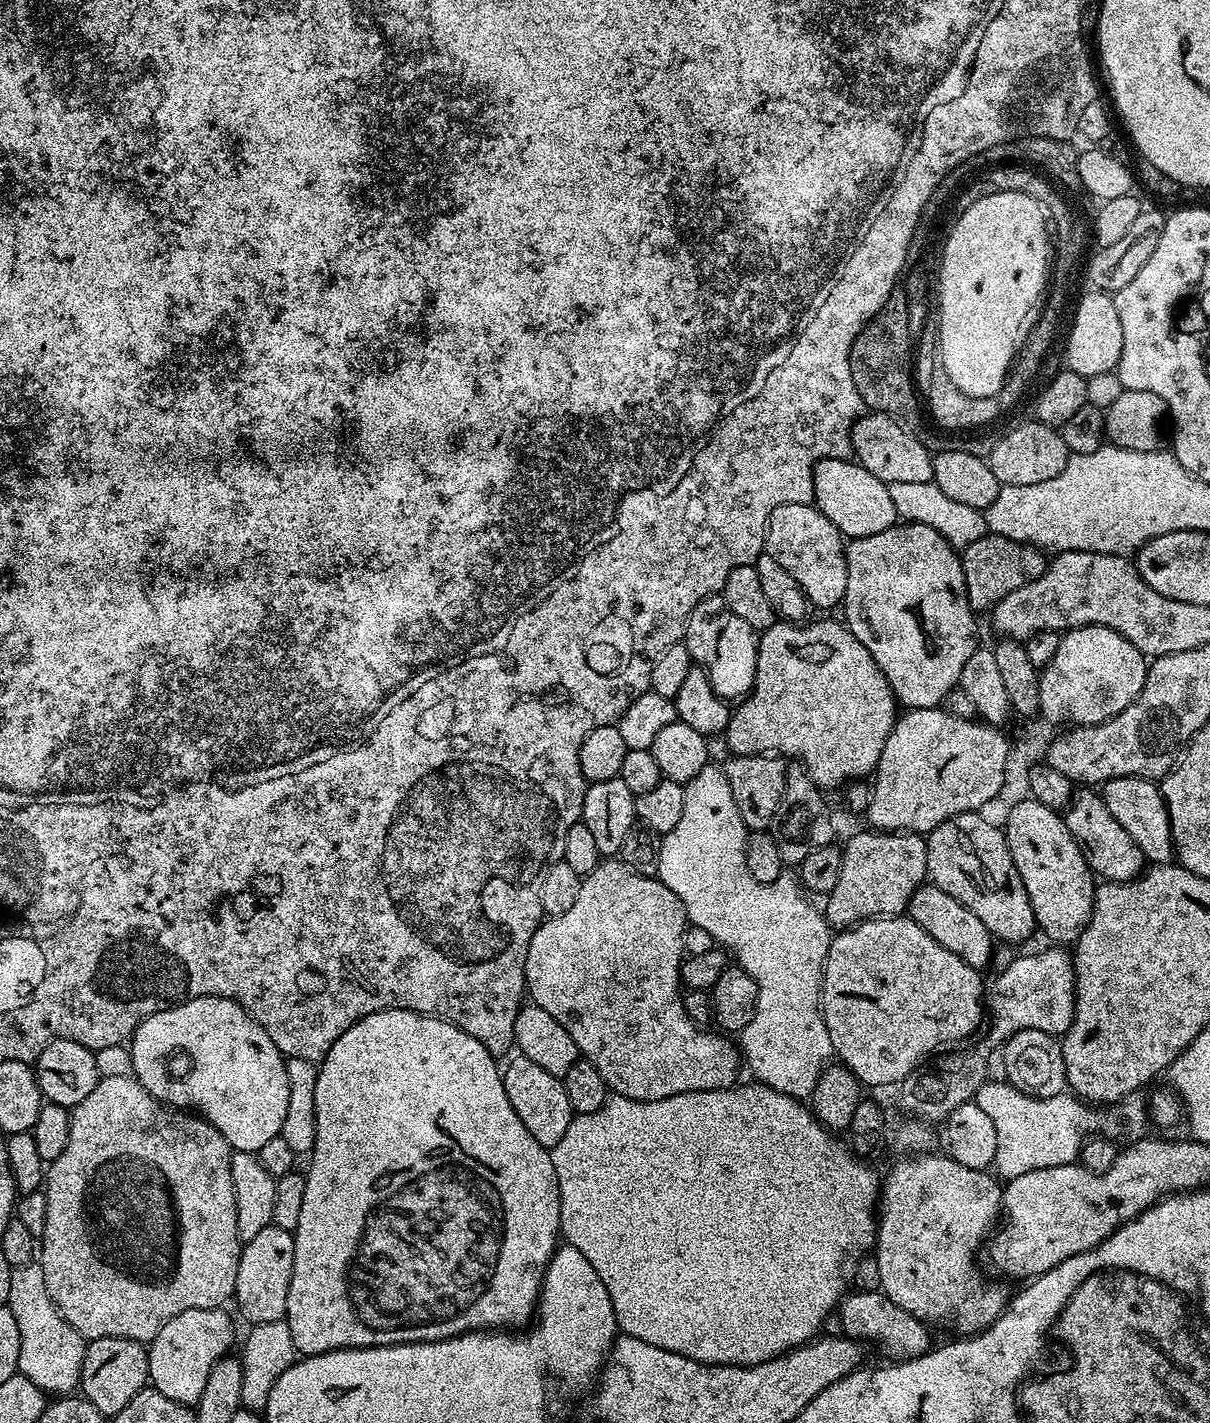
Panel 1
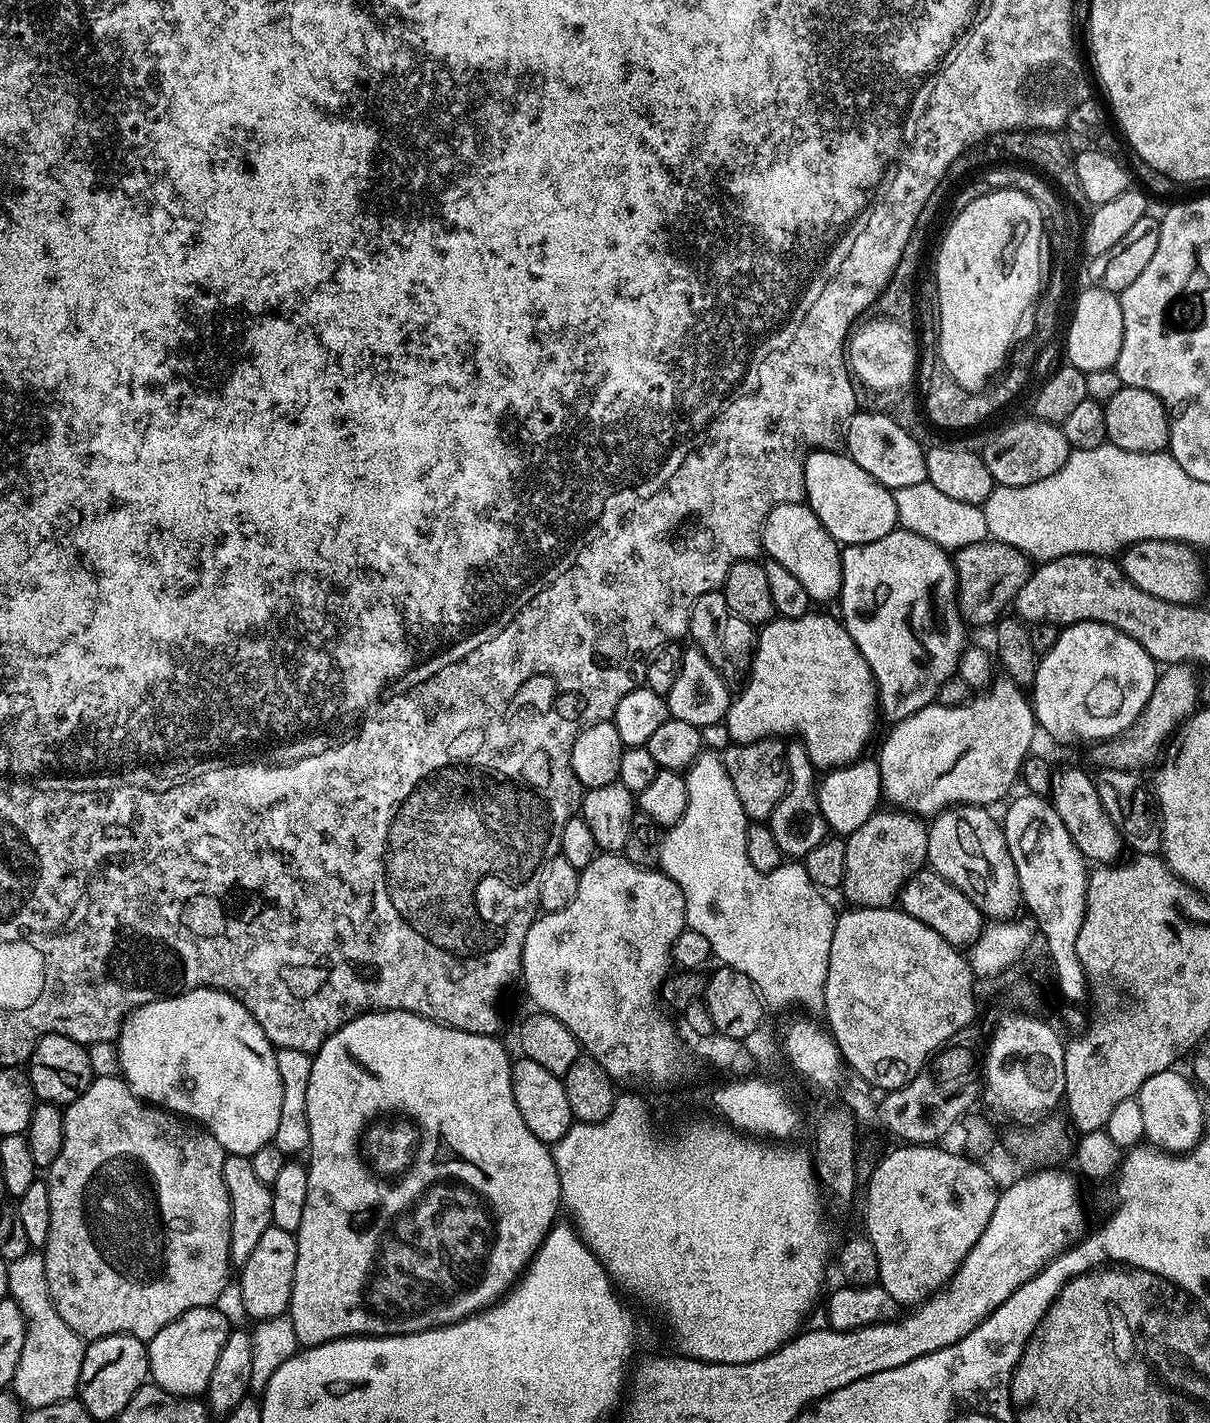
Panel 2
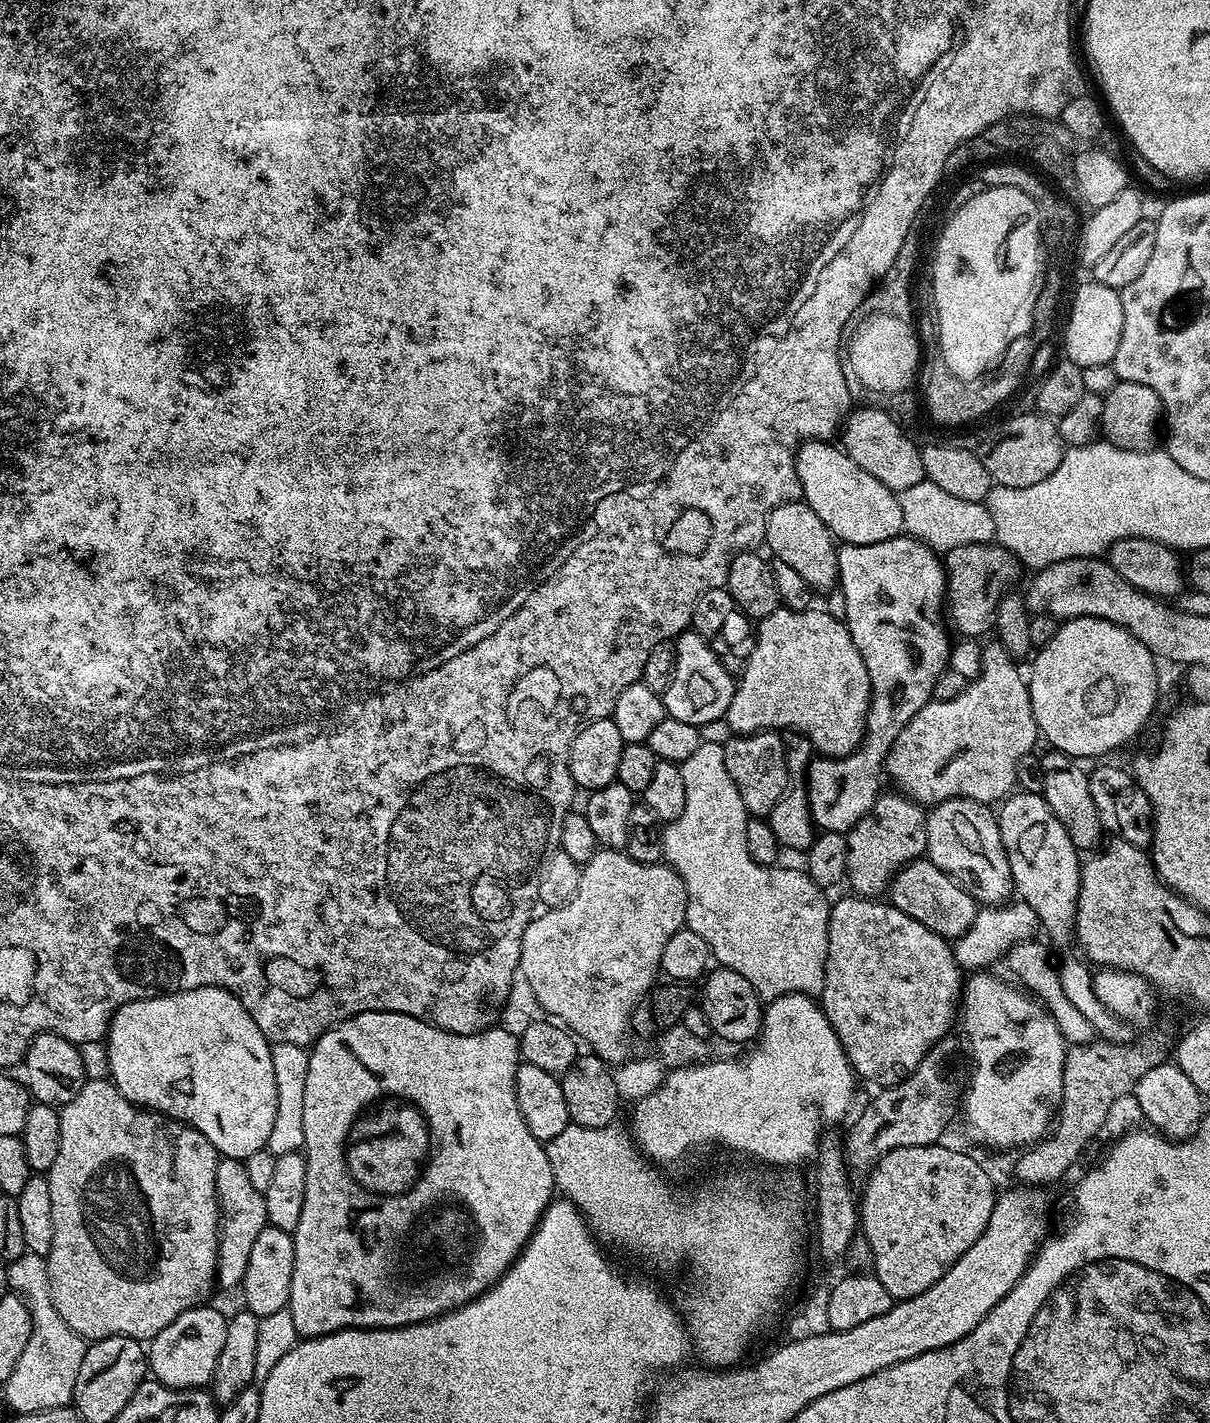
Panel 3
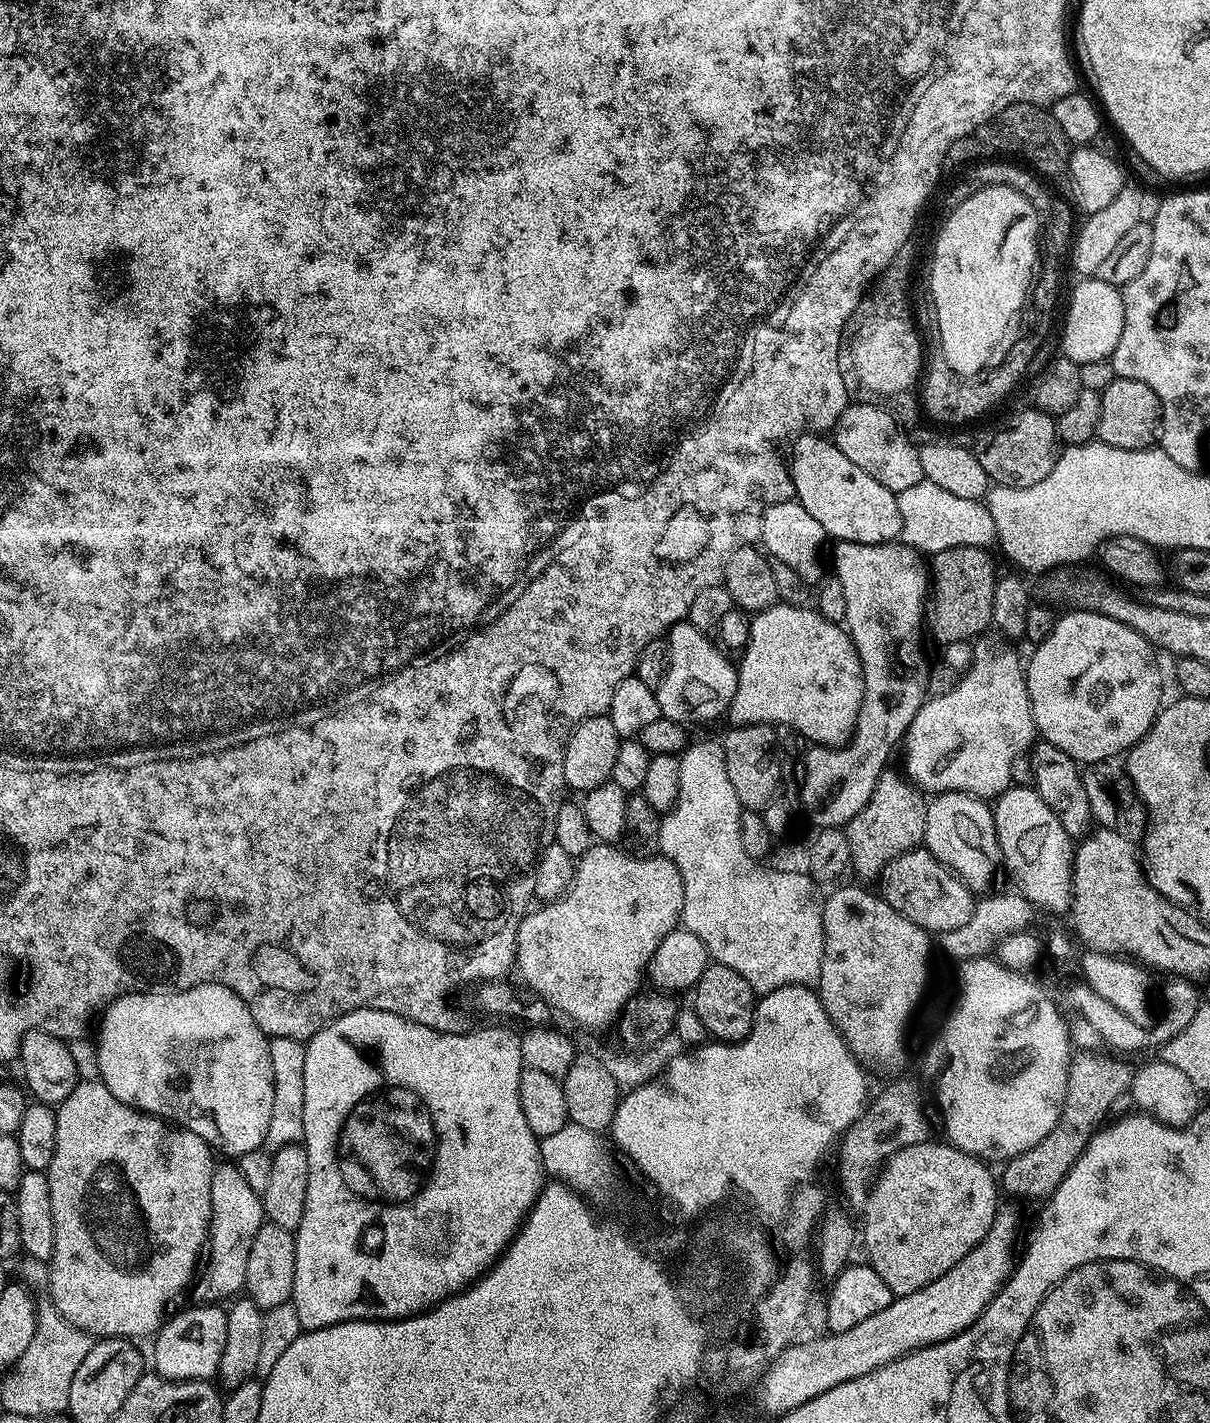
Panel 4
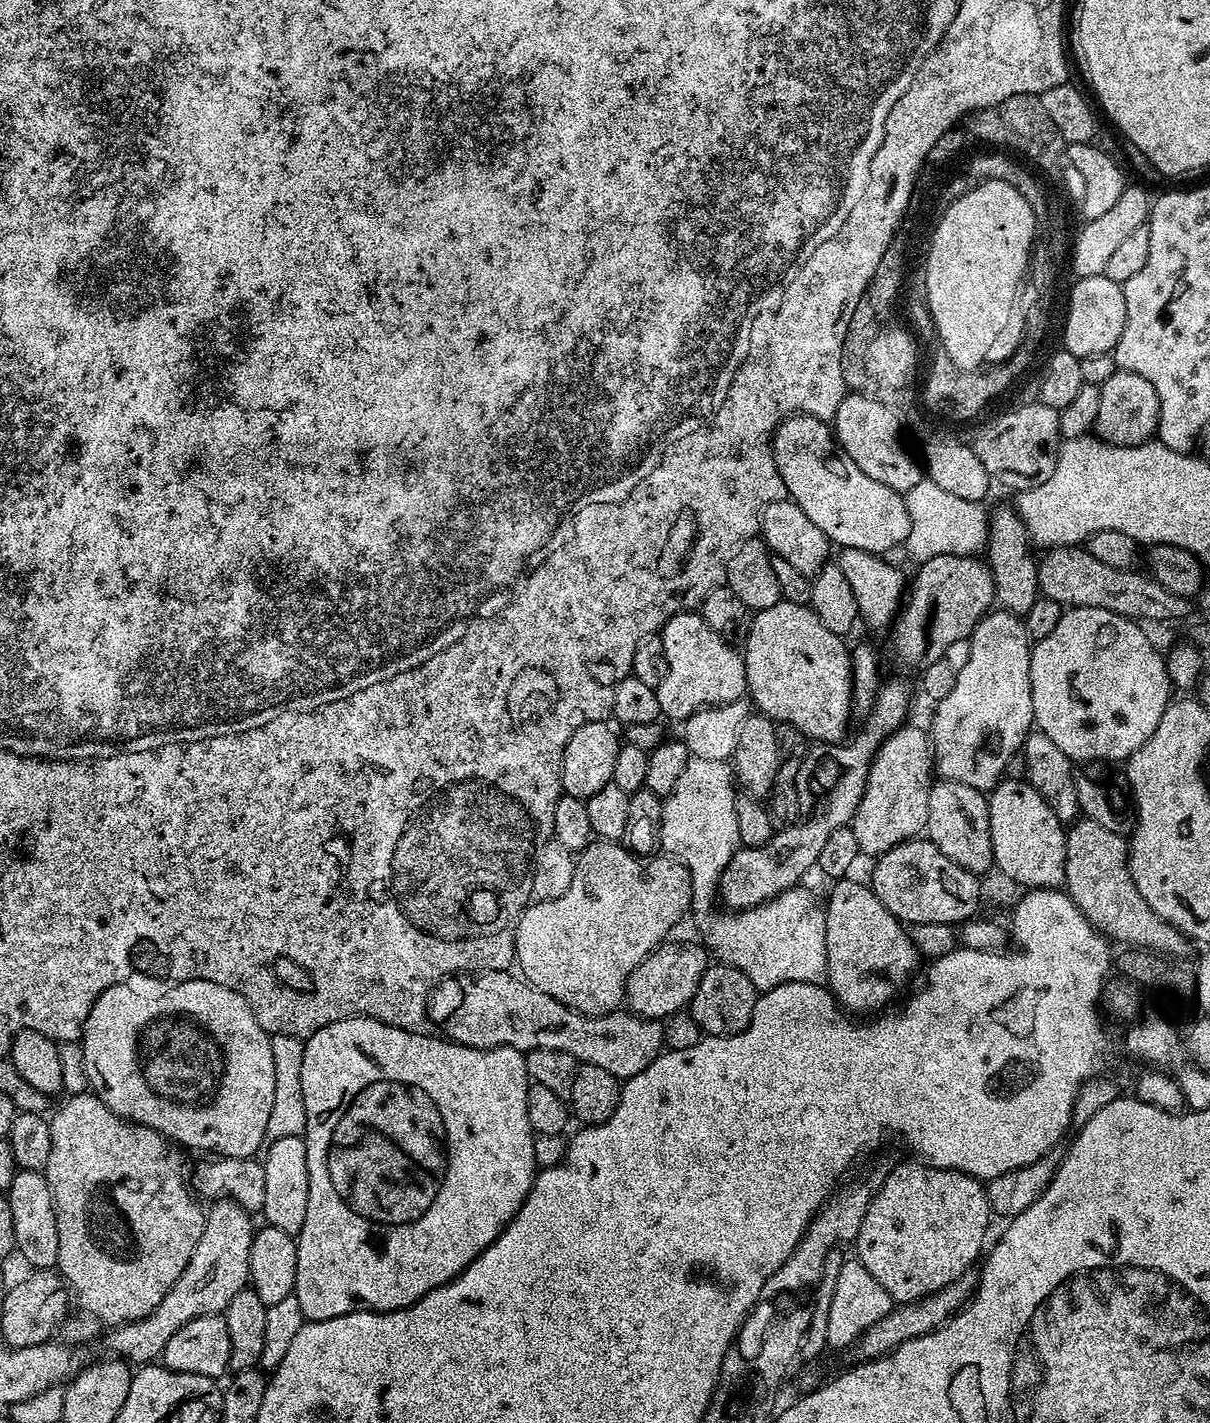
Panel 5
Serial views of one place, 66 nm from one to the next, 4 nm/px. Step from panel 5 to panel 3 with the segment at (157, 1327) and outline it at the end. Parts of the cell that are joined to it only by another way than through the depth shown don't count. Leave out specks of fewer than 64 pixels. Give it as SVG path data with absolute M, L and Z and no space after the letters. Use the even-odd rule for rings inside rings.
M229 1156L221 1158L218 1162L216 1196L220 1199L220 1245L218 1246L220 1256L216 1259L216 1279L219 1287L239 1289L244 1283L246 1262L250 1262L250 1249L254 1247L254 1241L258 1239L258 1234L262 1234L262 1230L269 1227L266 1202L263 1192L254 1186L254 1182L250 1182L247 1163Z

